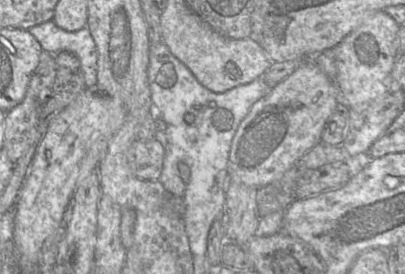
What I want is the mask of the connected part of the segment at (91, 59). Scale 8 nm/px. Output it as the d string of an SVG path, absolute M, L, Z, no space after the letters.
M52 20L27 29L39 42L42 49L51 54L67 51L80 61L88 89L96 88L98 50L89 28L69 32L59 28Z

